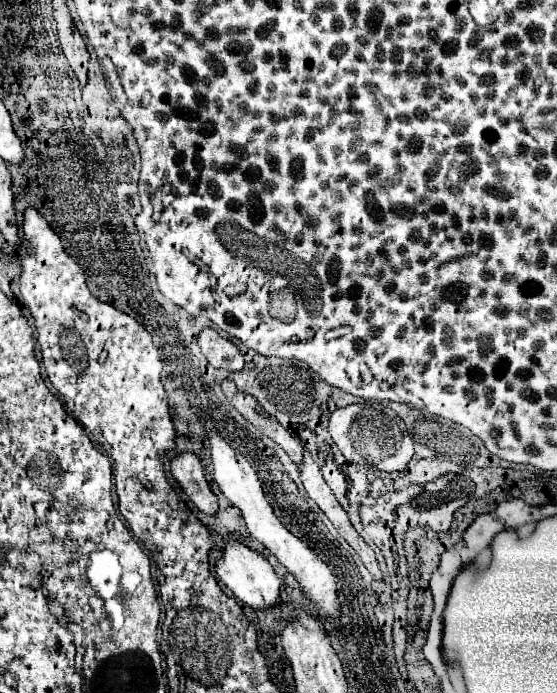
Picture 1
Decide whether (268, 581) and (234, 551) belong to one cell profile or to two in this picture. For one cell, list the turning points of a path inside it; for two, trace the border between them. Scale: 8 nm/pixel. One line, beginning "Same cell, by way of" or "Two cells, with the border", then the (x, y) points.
Same cell, by way of (251, 567)

